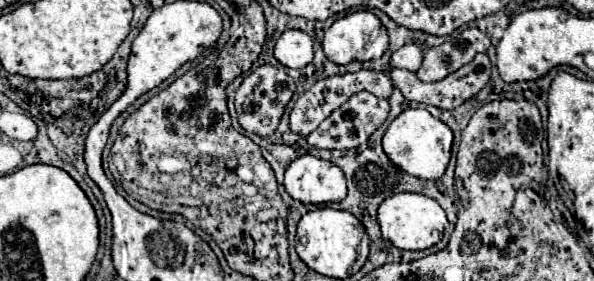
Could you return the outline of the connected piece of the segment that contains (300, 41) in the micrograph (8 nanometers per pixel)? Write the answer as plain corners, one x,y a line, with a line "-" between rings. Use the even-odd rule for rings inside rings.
286,30
274,46
274,56
282,66
302,70
312,62
314,56
312,38
302,30

